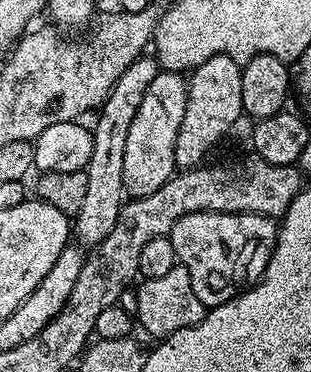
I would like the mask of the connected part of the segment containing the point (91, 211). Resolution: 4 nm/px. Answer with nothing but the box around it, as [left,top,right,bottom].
[73,58,161,249]

